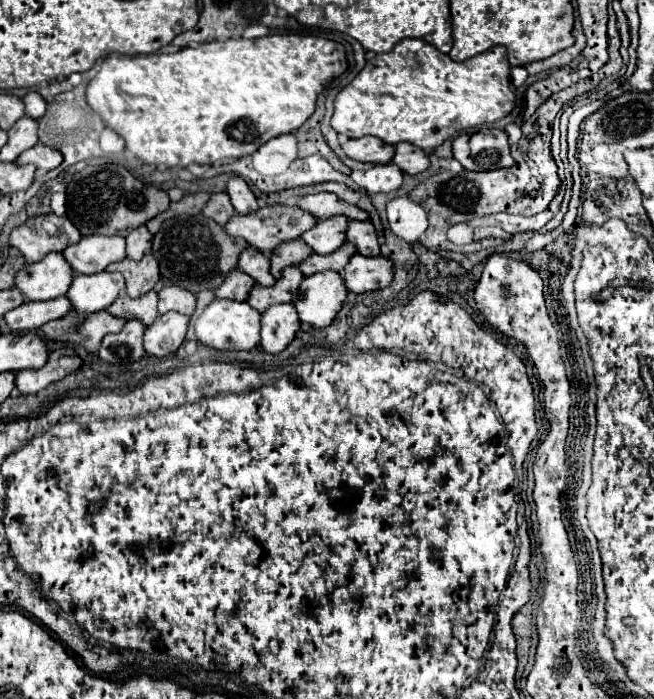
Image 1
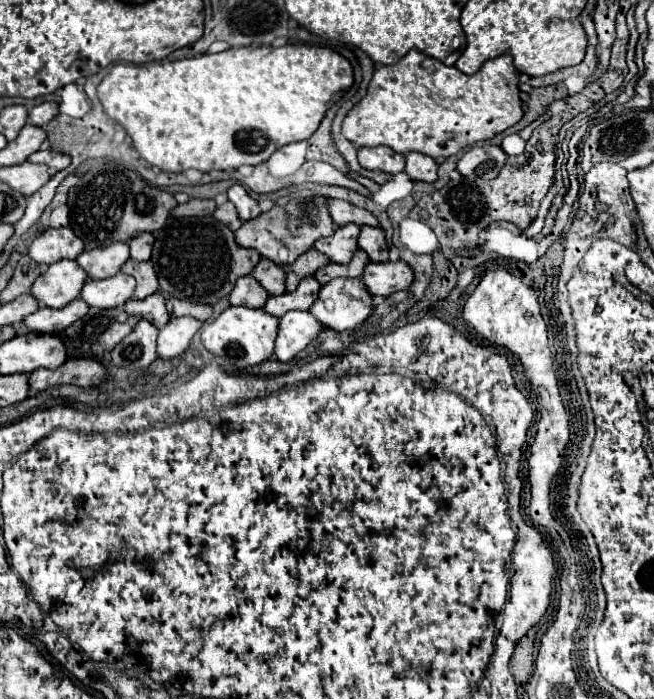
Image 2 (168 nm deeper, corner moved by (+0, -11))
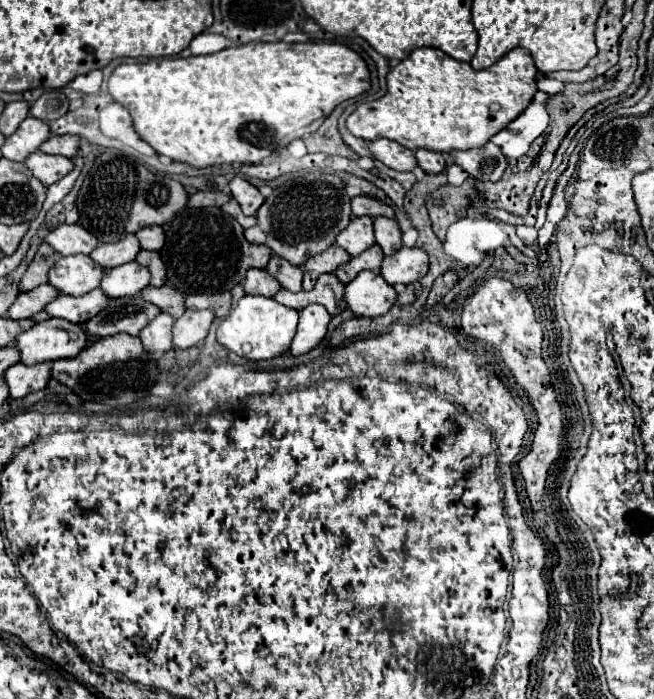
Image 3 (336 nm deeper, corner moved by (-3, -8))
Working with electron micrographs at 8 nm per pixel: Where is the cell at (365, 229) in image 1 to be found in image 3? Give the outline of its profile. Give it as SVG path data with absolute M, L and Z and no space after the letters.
M376 218L374 220L374 232L376 232L376 244L384 250L386 256L394 254L402 248L402 232L396 220L390 218Z

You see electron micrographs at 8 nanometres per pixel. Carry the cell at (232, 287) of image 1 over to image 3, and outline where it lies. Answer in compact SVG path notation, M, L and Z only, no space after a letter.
M250 268L250 272L246 274L246 282L244 282L244 292L246 294L274 296L280 288L282 288L280 282L274 276L270 276L266 270Z

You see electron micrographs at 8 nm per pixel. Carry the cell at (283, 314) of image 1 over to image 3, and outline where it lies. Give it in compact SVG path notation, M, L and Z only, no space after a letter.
M310 304L304 310L300 310L298 332L292 340L290 352L294 356L300 356L300 354L306 354L312 348L316 348L320 344L320 340L326 336L328 322L330 322L330 314L320 304Z

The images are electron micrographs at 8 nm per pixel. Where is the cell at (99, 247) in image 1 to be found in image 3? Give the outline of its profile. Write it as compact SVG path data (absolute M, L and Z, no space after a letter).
M128 234L124 240L118 242L99 242L90 256L104 268L116 268L126 262L132 262L138 252L140 252L140 242L136 234Z

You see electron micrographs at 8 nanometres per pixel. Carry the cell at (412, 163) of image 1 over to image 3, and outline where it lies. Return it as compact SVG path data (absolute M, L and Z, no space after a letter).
M416 150L416 158L418 158L418 166L426 172L426 174L438 174L446 168L446 160L442 156L442 152L434 152L434 150Z

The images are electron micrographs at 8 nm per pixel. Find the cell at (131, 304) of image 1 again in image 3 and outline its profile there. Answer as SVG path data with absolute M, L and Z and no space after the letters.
M148 286L148 288L142 290L142 298L150 300L158 308L162 308L162 312L168 312L174 318L180 318L186 312L182 292L178 292L178 290L170 288L170 286L160 286L160 288Z

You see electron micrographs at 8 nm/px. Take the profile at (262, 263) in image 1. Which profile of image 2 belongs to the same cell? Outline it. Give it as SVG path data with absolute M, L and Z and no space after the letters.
M261 259L255 269L251 271L251 275L261 283L261 287L269 293L269 295L283 295L285 293L285 277L283 277L283 269L275 263L271 263L269 259Z

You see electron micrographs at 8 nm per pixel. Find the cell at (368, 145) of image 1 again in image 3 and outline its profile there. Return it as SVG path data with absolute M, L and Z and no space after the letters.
M374 140L370 142L370 150L374 154L376 160L384 162L386 166L390 166L392 170L400 170L400 172L410 172L418 166L418 160L414 156L414 150L394 142L394 140Z

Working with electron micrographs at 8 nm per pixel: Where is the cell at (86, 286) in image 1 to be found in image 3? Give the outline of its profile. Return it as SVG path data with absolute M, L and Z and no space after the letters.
M128 262L128 264L116 266L114 270L106 270L106 276L100 288L110 298L122 298L122 296L138 294L148 286L148 282L150 282L148 268L140 266L138 262Z

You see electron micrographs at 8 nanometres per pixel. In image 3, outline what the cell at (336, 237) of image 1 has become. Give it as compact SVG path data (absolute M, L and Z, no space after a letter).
M370 216L352 218L350 224L344 228L344 232L338 234L336 244L342 246L350 256L362 254L366 248L376 244L376 238L374 238L374 220Z

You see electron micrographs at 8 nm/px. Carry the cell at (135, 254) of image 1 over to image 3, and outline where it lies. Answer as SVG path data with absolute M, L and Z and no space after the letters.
M150 226L150 228L142 228L140 232L136 232L140 246L144 250L160 250L164 244L164 230L162 226Z

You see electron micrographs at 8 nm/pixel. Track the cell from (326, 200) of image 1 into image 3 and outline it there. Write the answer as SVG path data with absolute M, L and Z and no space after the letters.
M356 196L352 198L352 212L392 212L392 214L354 214L354 216L388 216L388 218L394 218L394 210L380 202L380 200L374 200L370 196Z

